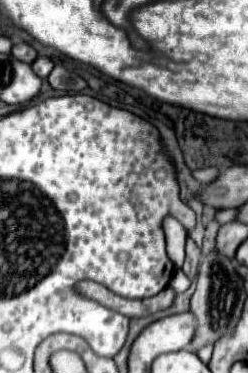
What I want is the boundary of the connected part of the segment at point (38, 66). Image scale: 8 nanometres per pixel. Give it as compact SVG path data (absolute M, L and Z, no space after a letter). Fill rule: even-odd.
M38 57L38 59L32 63L34 73L36 73L38 77L42 77L42 79L46 79L46 77L50 75L52 67L54 67L54 63L52 63L48 57Z

